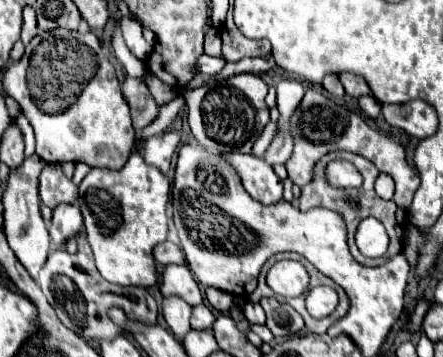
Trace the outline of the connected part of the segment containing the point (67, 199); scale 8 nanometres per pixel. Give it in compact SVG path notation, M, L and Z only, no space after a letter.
M45 164L39 182L39 196L49 208L73 204L77 200L77 186L63 174L59 164Z

